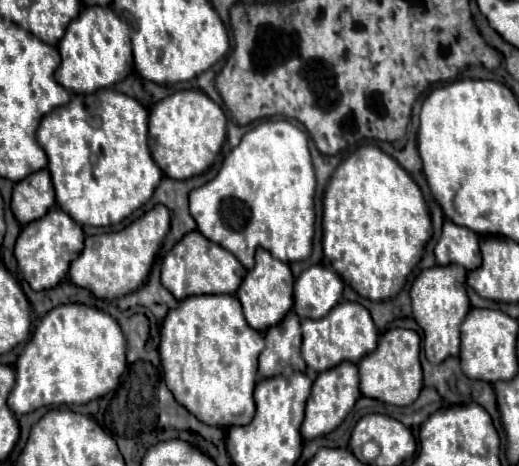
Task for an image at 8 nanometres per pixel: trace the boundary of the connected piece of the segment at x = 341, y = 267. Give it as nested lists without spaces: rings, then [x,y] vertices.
[[[360,146],[356,148],[334,172],[324,194],[324,222],[322,222],[322,248],[332,268],[350,284],[362,298],[372,302],[394,298],[406,282],[408,274],[420,262],[424,246],[432,236],[430,214],[418,184],[410,174],[378,146]]]

